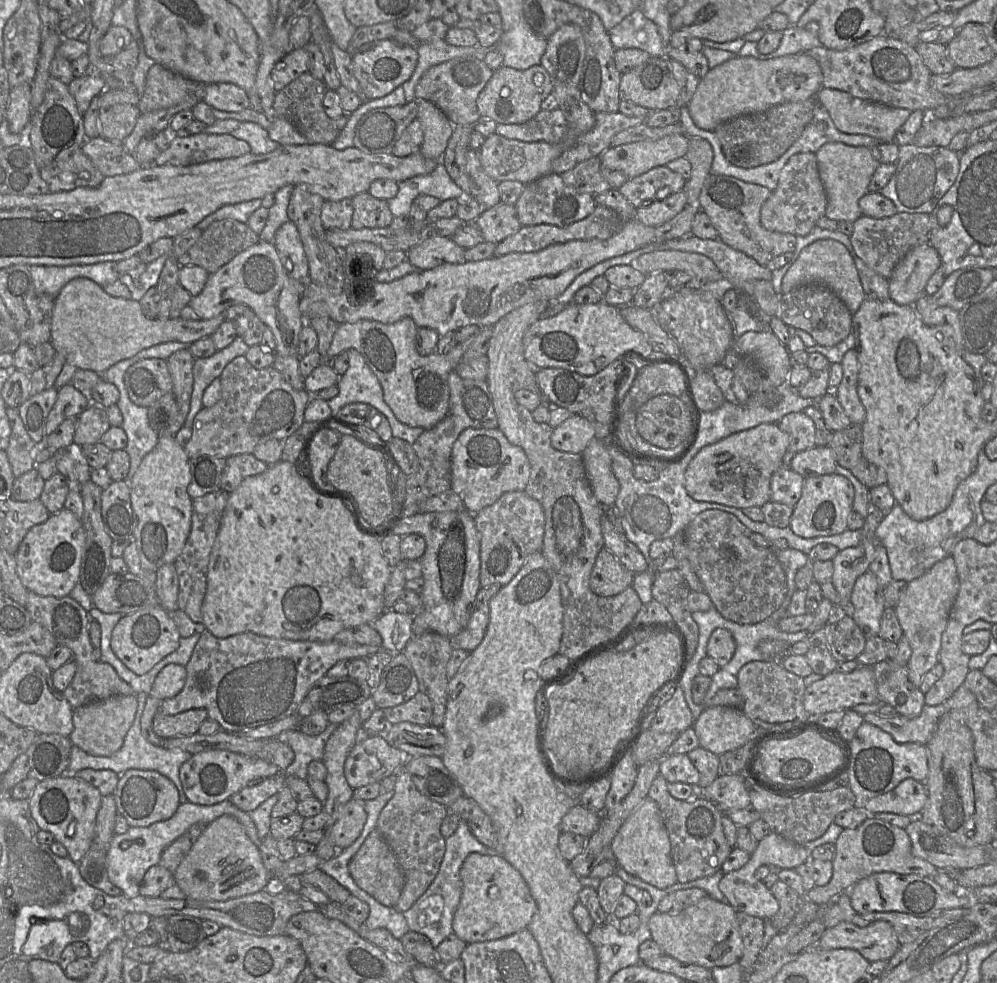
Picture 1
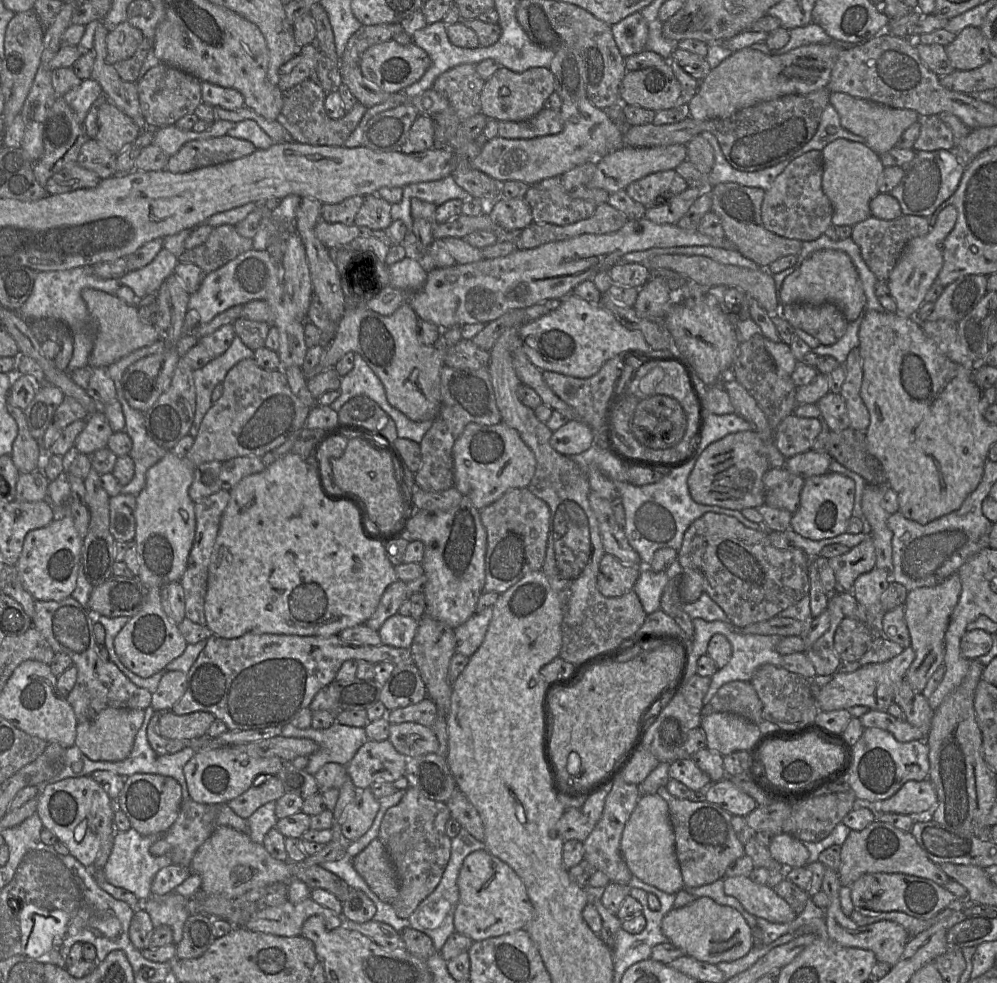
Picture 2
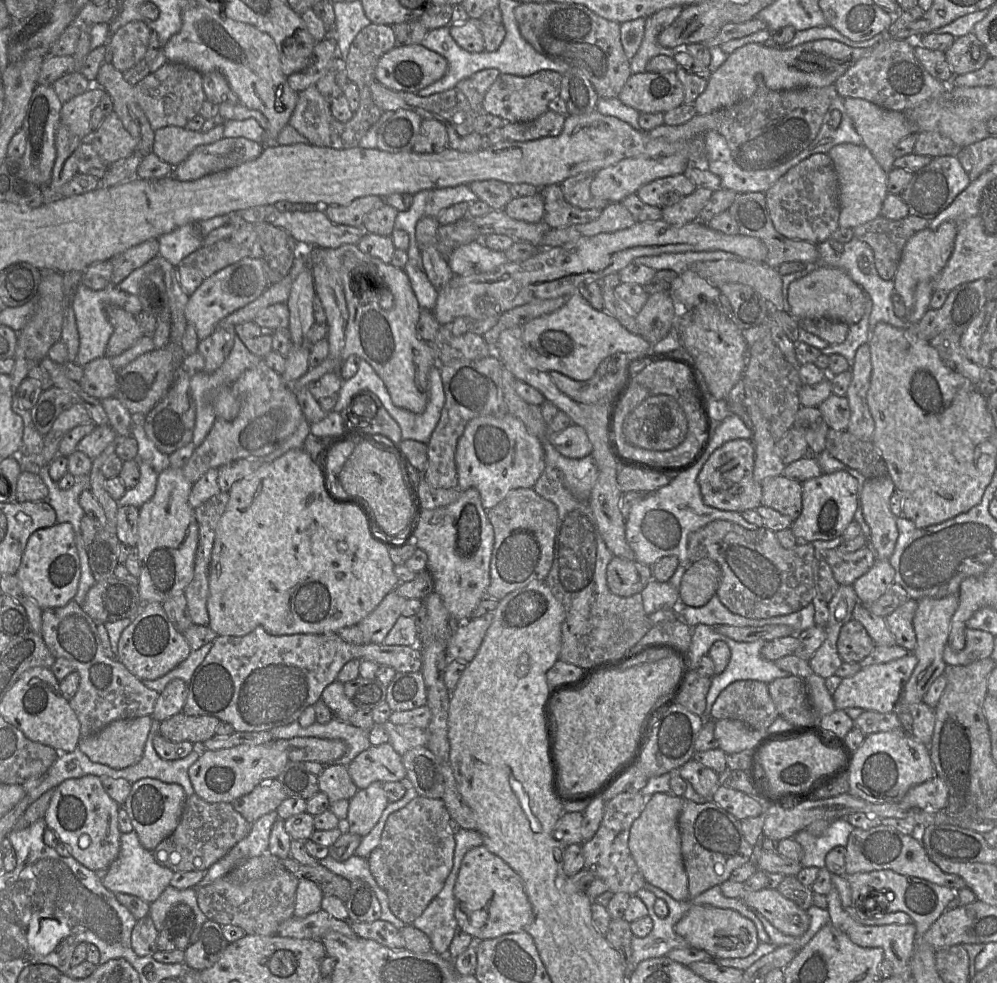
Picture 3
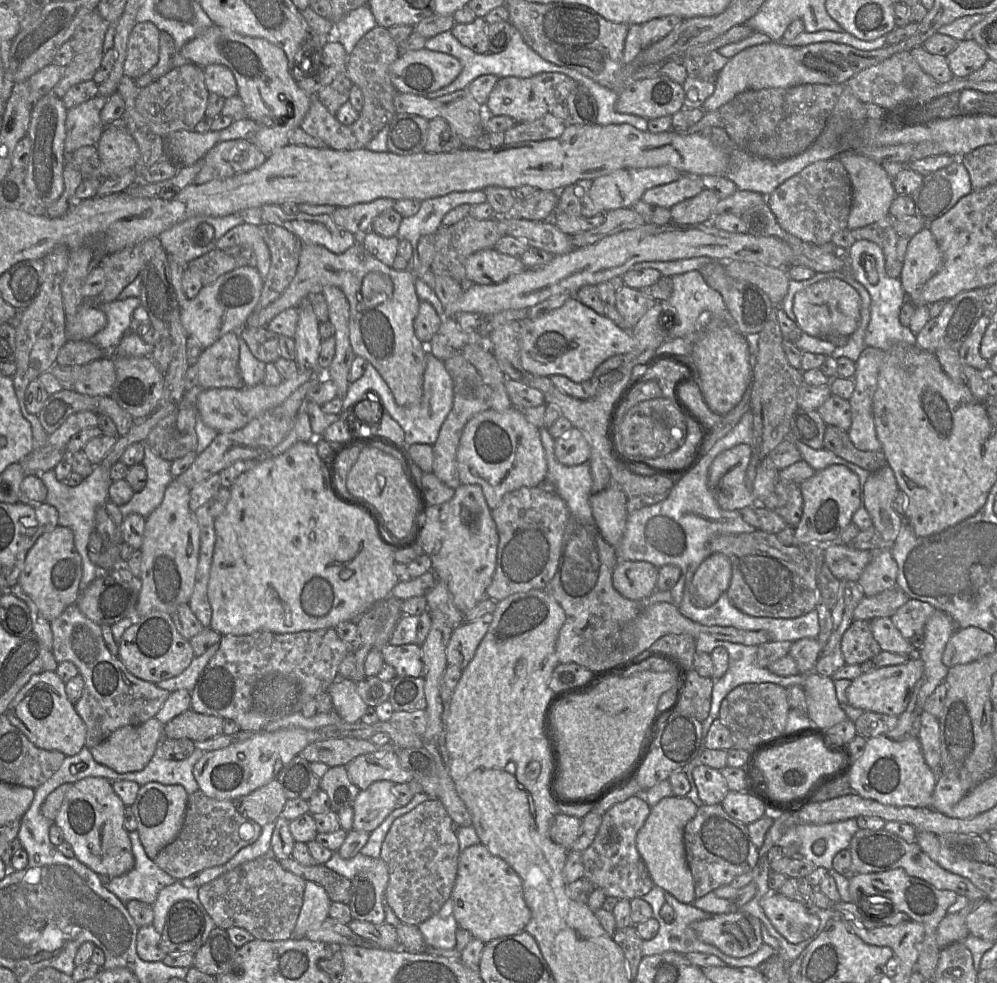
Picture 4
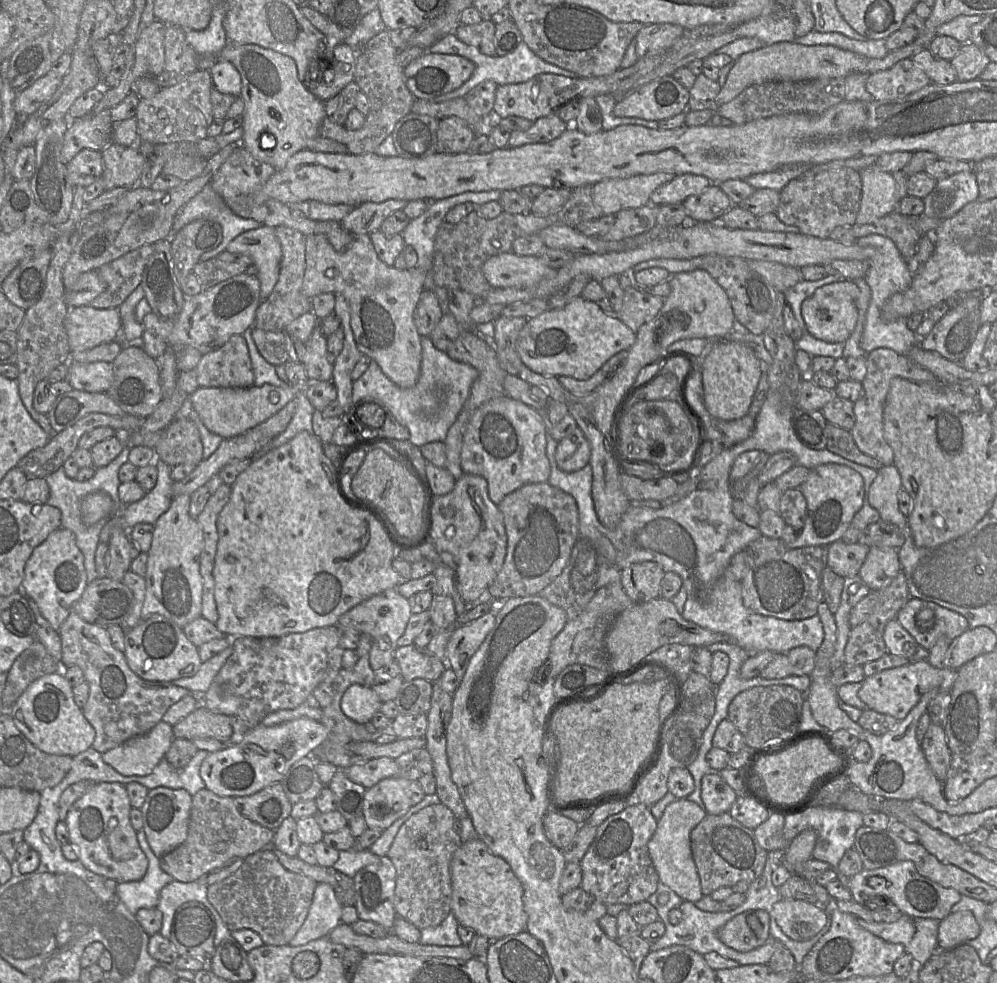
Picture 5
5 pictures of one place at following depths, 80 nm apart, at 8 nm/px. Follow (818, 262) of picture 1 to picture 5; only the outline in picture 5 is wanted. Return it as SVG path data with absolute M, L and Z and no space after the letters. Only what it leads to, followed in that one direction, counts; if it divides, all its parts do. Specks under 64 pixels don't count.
M844 280L824 285L806 298L801 305L805 332L829 343L844 343L853 333L858 320L859 288L855 281Z

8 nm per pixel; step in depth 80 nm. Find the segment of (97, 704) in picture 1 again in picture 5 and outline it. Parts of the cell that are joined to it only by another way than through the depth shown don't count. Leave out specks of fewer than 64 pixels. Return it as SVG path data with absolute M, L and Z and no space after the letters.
M161 721L146 734L101 754L104 762L123 776L146 776L165 757L174 738L173 726Z

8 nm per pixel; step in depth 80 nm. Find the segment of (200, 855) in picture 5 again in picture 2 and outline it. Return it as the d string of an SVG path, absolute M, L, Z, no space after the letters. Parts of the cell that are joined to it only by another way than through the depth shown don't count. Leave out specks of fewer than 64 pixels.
M182 801L173 825L151 846L153 856L167 855L171 864L189 867L197 849L218 827L218 804Z

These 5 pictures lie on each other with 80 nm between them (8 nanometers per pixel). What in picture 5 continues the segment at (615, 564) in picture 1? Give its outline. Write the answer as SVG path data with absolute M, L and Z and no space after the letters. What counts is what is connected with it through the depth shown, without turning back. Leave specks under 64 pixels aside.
M639 562L621 570L621 584L634 603L646 603L661 598L664 574L663 569L655 562Z

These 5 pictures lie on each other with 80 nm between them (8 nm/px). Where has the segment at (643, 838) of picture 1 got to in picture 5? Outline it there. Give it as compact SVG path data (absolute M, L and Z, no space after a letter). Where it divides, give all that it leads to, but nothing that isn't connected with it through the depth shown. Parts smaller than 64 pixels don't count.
M676 799L664 810L657 828L648 842L648 851L659 881L671 888L683 900L697 902L704 895L691 851L691 831L704 819L706 811L688 799Z

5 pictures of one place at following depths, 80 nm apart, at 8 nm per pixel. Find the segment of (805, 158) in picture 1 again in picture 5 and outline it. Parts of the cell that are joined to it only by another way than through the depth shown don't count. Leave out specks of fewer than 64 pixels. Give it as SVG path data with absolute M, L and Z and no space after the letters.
M839 167L793 179L779 192L780 201L775 211L778 219L804 235L825 239L836 227L855 224L861 204L862 183L858 171Z

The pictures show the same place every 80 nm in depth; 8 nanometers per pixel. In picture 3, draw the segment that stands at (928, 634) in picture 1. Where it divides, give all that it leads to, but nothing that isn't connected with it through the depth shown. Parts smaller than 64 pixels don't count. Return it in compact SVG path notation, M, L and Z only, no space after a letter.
M951 594L943 598L924 597L917 602L913 627L917 639L914 655L918 659L918 664L903 691L903 700L907 705L922 702L932 683L946 670L947 664L943 659L943 654L948 644L951 619L958 608L959 596Z

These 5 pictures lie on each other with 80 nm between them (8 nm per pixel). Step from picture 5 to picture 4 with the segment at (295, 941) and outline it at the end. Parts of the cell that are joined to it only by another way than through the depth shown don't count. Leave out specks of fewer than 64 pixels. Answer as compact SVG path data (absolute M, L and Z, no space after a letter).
M306 881L303 904L290 938L302 939L310 930L317 929L328 917L331 900L325 889L312 881Z

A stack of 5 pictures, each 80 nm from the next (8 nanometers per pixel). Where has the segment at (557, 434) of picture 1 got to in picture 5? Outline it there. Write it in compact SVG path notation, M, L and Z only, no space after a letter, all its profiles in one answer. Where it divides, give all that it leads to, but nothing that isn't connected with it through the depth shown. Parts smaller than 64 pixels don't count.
M579 427L557 443L555 460L557 466L567 473L578 471L589 463L590 446Z

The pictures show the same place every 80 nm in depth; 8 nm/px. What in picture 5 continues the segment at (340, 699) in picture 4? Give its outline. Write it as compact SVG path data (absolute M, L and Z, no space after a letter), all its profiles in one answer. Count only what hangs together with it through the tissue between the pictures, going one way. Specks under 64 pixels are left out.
M352 684L344 692L340 706L343 713L351 720L365 724L380 711L382 702L371 687Z

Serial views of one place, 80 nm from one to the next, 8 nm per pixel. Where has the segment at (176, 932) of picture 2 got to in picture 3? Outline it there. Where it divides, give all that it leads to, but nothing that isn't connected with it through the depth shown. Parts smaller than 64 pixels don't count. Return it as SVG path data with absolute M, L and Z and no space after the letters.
M168 885L161 893L159 898L150 903L149 917L152 919L153 924L158 932L163 929L163 924L166 917L169 916L169 912L174 908L174 903L177 902L177 898L184 898L189 906L194 907L197 903L197 895L195 887L187 889L177 889L171 885Z

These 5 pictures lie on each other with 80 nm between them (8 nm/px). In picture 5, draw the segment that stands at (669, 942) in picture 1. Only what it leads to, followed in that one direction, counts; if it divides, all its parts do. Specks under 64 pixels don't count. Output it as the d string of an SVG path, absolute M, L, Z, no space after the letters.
M750 910L736 915L718 932L728 947L749 952L766 944L770 935L770 914L765 910Z

